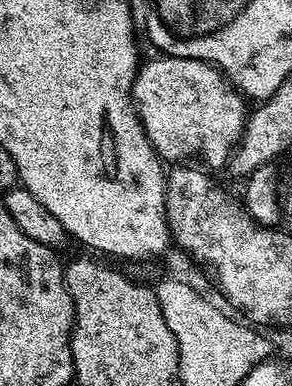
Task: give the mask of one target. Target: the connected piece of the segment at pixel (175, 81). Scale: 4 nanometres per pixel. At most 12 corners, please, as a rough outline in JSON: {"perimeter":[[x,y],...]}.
{"perimeter":[[165,55],[132,96],[158,156],[225,170],[247,98],[207,61]]}

